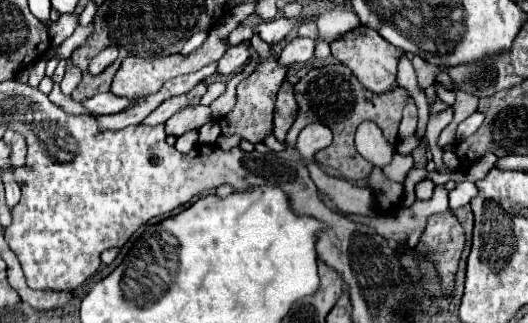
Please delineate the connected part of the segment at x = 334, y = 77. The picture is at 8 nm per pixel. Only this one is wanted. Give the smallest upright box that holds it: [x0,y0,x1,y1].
[286,64,410,180]

